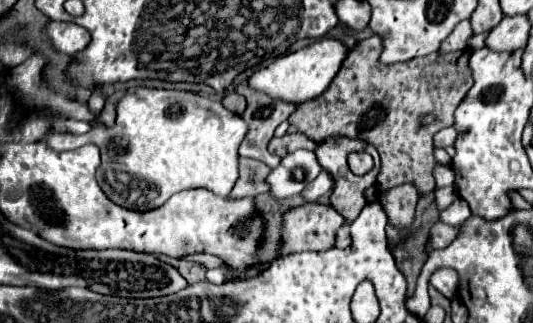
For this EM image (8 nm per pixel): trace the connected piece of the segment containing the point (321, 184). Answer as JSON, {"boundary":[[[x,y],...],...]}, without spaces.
{"boundary":[[[321,171],[321,175],[315,181],[311,181],[307,185],[307,189],[303,189],[303,197],[307,201],[317,201],[321,195],[325,195],[331,189],[333,189],[333,177],[331,177],[331,173]]]}

